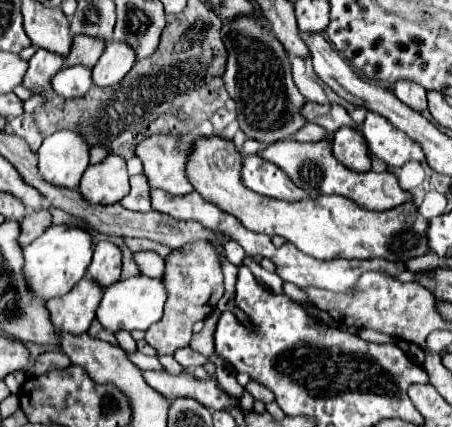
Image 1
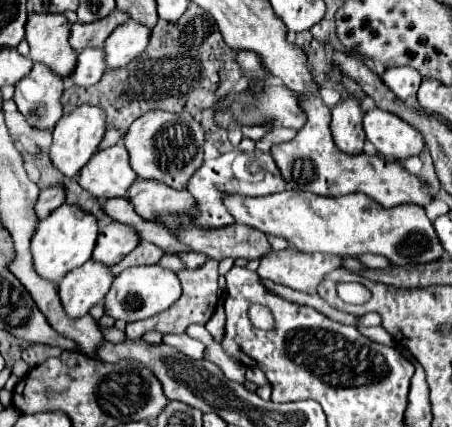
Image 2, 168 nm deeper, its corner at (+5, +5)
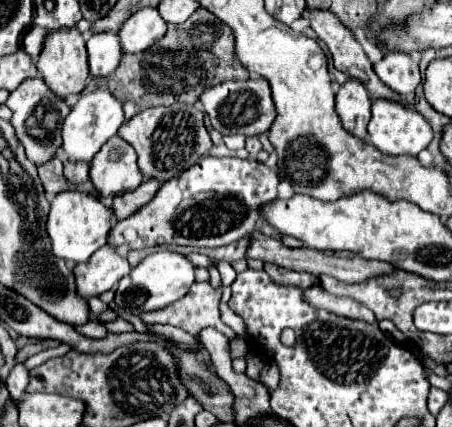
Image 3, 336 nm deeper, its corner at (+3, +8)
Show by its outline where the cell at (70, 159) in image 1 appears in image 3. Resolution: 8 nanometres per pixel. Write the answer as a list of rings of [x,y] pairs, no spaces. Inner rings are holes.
[[[95,90],[91,94],[83,94],[79,98],[79,102],[71,108],[71,112],[67,114],[65,122],[63,122],[63,130],[61,130],[61,138],[63,144],[61,148],[65,150],[69,162],[91,162],[93,156],[99,152],[99,148],[117,134],[119,126],[123,124],[123,110],[121,110],[121,102],[117,102],[111,92],[107,90]]]

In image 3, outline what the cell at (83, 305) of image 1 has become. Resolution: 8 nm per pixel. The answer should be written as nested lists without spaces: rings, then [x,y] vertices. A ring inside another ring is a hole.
[[[103,246],[99,252],[95,252],[95,256],[91,256],[91,260],[87,260],[87,264],[77,264],[73,268],[77,296],[101,296],[117,286],[117,282],[127,276],[129,270],[131,266],[123,256],[117,254],[115,248]]]

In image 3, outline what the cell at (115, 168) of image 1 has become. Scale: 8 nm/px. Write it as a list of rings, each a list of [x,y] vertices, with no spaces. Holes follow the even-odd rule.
[[[113,136],[103,144],[99,156],[91,160],[89,178],[105,200],[135,190],[143,182],[135,150],[119,136]]]

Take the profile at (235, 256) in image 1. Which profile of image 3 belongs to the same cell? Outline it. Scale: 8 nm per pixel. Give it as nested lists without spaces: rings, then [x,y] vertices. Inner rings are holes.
[[[217,262],[217,270],[221,272],[221,280],[223,280],[223,286],[231,286],[237,272],[233,270],[233,266],[229,262]]]

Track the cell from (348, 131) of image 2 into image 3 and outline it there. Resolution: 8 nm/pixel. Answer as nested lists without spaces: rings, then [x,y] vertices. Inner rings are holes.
[[[349,80],[345,82],[337,96],[335,96],[335,110],[341,118],[343,128],[357,136],[357,138],[365,138],[367,136],[367,120],[371,116],[371,98],[365,90],[365,86],[357,80]]]

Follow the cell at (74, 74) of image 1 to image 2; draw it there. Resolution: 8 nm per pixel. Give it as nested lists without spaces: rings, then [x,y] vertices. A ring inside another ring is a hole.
[[[89,47],[83,49],[79,59],[77,59],[77,67],[73,71],[73,75],[69,77],[71,83],[79,85],[79,87],[89,87],[95,85],[103,73],[105,73],[105,51],[101,47]]]

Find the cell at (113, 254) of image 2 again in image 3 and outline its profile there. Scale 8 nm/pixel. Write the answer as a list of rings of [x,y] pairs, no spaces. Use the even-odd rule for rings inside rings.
[[[205,156],[175,180],[163,182],[155,198],[139,212],[119,220],[109,232],[109,246],[141,250],[155,244],[181,244],[191,248],[231,244],[255,230],[259,208],[277,198],[277,186],[277,172],[257,160]]]

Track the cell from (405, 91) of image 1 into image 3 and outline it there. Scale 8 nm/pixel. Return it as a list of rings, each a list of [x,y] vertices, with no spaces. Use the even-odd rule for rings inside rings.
[[[389,52],[375,66],[375,74],[397,94],[411,94],[421,82],[417,64],[403,52]]]

